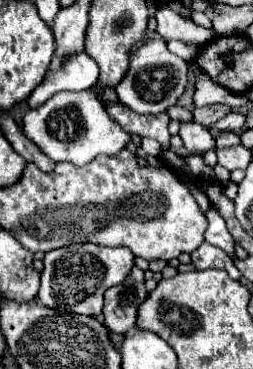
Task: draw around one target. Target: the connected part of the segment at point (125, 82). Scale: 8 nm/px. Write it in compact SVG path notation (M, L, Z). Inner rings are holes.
M162 39L144 41L130 53L130 69L118 83L118 99L136 113L162 113L176 105L188 83L188 65L178 55L170 53Z

